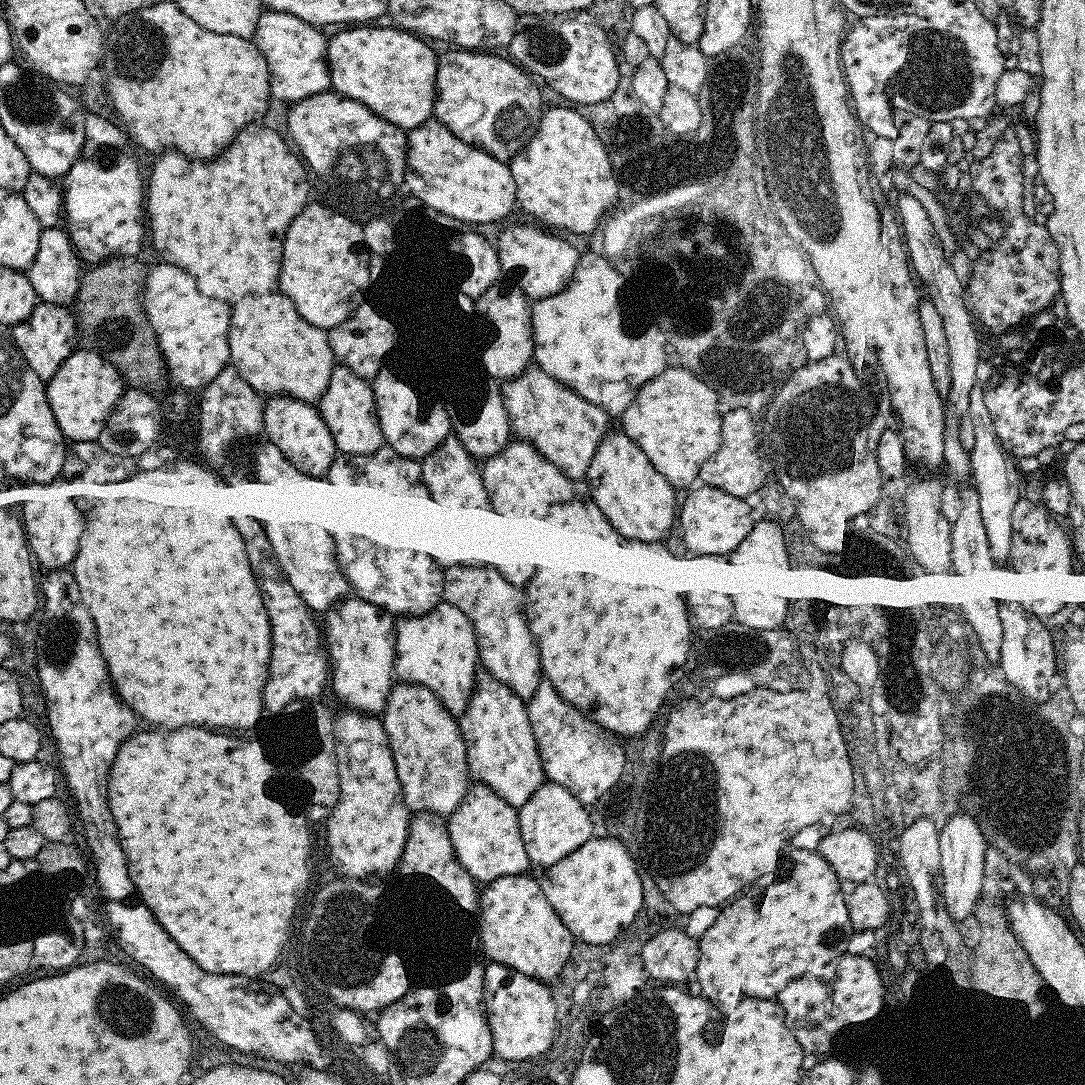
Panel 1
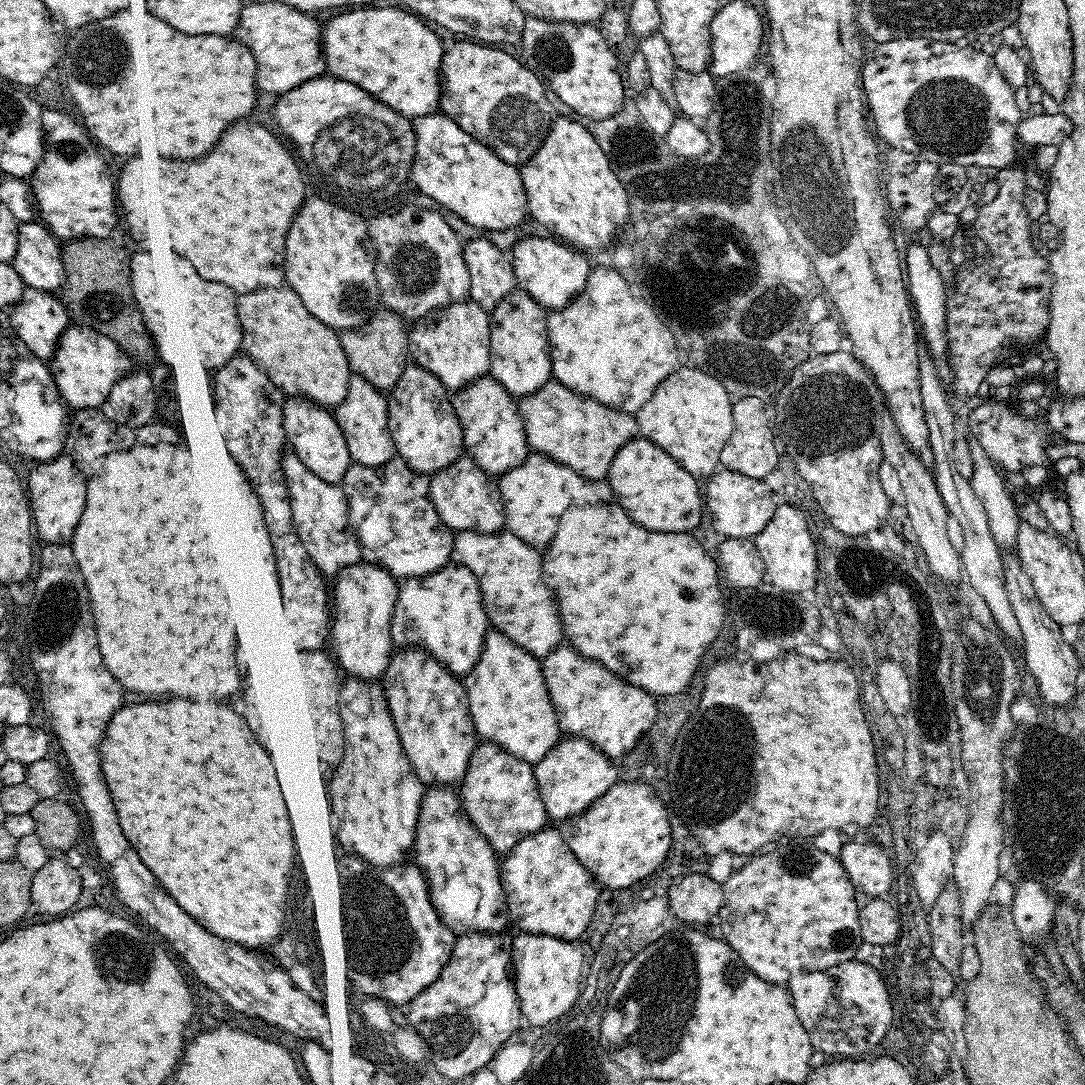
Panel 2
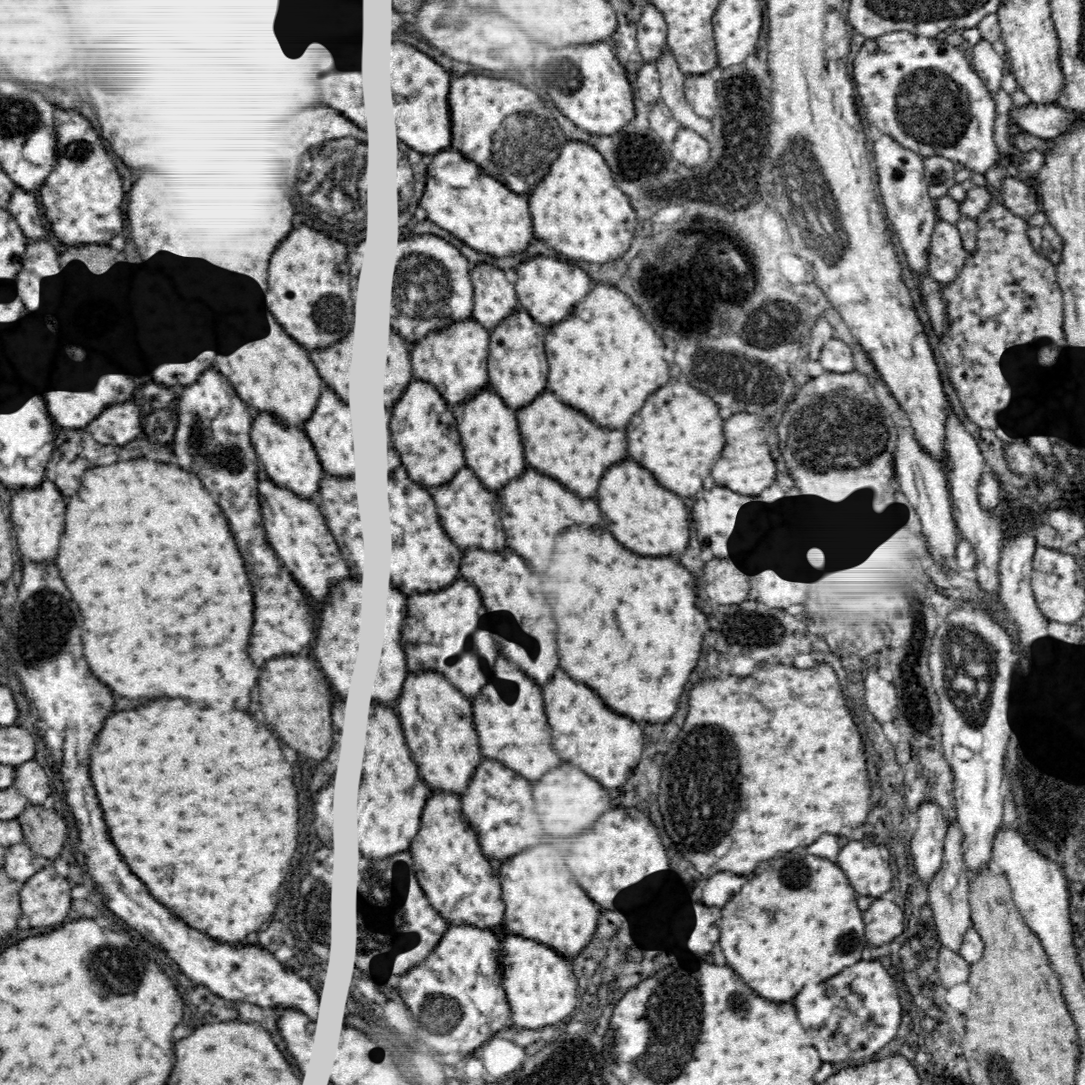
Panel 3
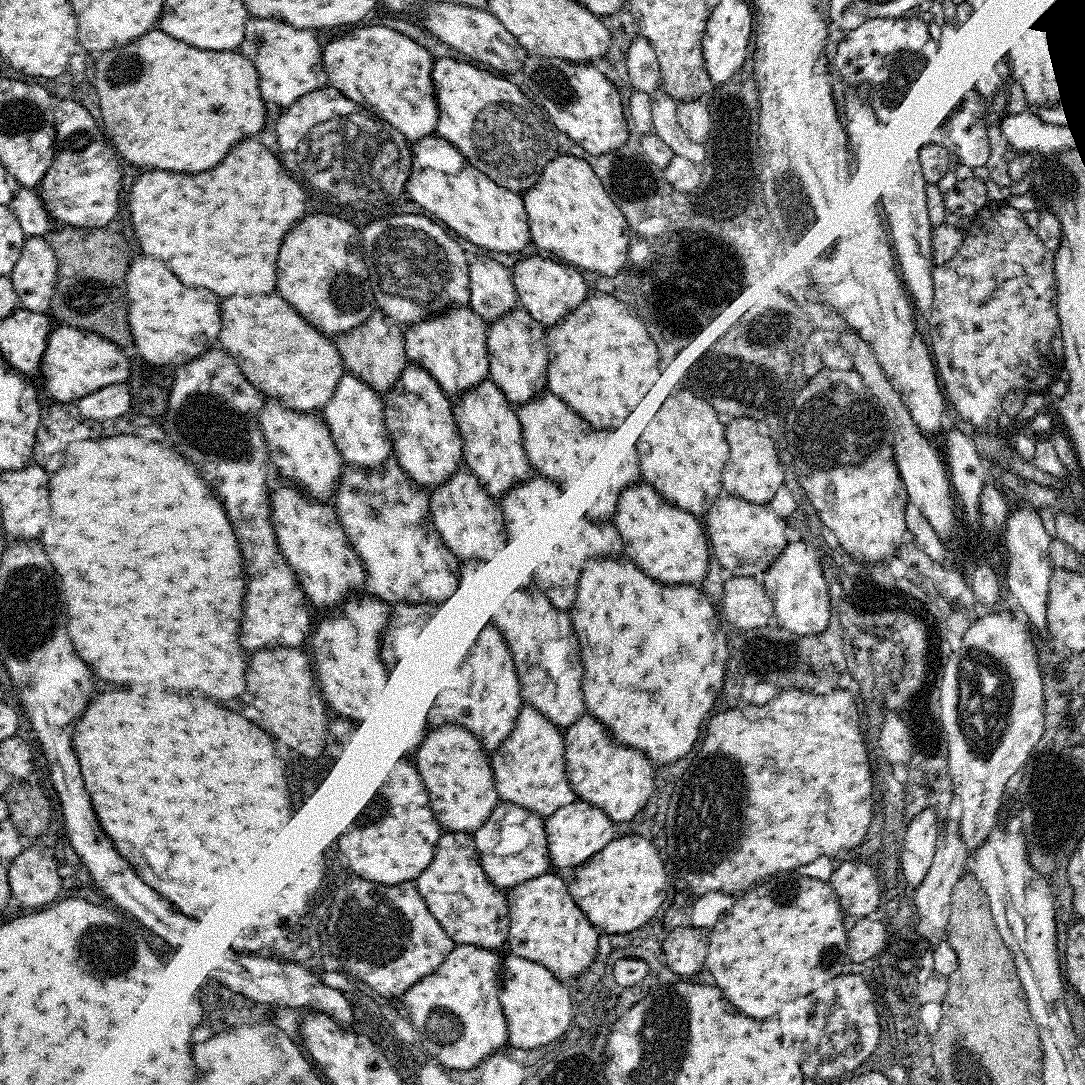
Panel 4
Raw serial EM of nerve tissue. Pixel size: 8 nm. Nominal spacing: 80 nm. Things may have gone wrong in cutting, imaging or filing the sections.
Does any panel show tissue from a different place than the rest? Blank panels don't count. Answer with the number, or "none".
none

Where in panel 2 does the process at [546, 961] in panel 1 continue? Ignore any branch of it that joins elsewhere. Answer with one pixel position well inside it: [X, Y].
[544, 889]

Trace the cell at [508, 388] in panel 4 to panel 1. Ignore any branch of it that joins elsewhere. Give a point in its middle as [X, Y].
[504, 319]

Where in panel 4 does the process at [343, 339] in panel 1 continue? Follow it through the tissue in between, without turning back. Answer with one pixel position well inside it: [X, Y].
[375, 353]

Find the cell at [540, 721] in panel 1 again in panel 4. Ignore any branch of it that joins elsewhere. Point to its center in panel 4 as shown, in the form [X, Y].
[615, 778]

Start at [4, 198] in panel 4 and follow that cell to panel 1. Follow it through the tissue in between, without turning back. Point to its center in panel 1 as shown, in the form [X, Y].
[8, 166]

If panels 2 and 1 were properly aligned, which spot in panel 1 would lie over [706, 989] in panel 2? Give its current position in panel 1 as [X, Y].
[689, 1051]

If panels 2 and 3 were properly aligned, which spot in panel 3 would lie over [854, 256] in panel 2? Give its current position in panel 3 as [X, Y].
[857, 264]

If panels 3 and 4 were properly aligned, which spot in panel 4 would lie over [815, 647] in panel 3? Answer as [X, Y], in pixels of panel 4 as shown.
[835, 674]

